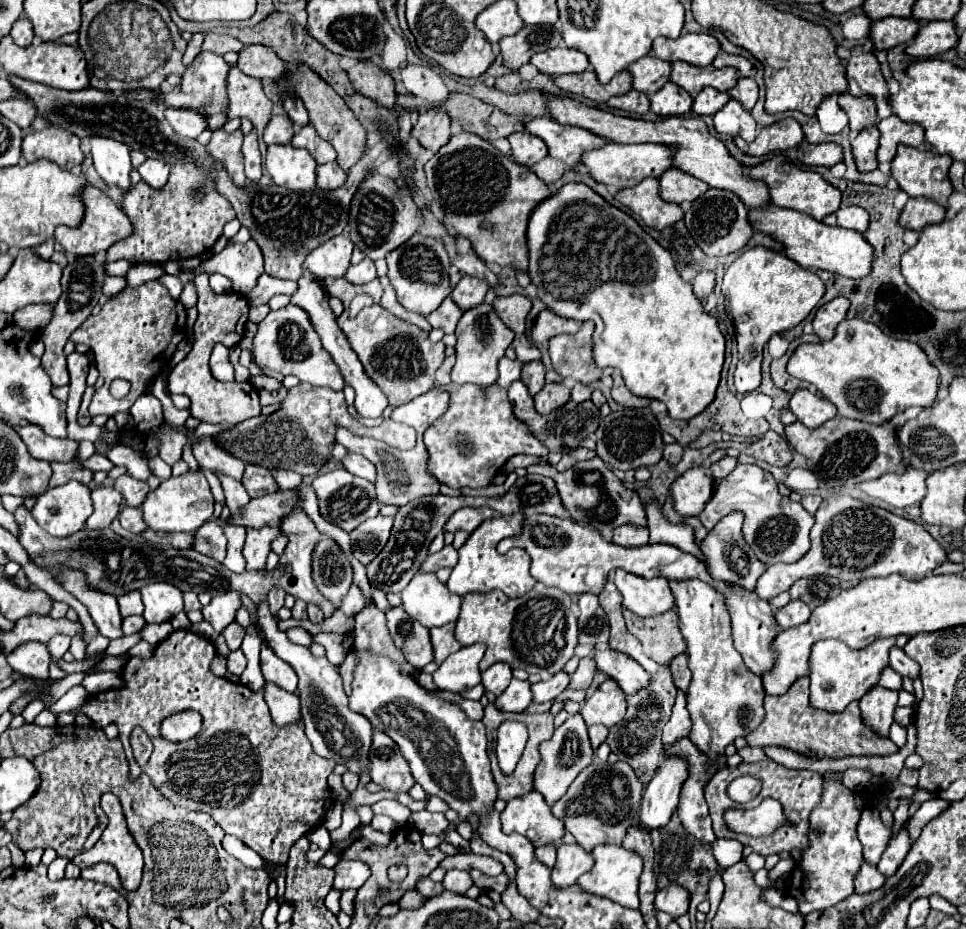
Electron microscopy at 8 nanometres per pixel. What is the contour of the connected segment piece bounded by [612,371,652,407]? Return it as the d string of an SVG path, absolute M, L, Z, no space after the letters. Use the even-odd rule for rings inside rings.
M614 371L612 373L614 377L614 385L612 385L612 399L624 407L648 407L652 403L652 399L646 399L646 397L638 397L638 395L632 395L620 375L620 371Z

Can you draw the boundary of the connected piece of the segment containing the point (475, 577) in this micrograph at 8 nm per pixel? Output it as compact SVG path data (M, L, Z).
M514 513L508 517L496 517L496 519L486 519L480 523L476 531L470 533L468 541L458 549L458 563L452 569L452 575L448 579L448 589L456 595L466 595L466 593L488 593L494 589L500 589L506 593L510 599L520 597L528 593L534 585L536 579L530 575L530 555L524 549L510 549L506 555L500 555L496 551L496 545L504 537L512 537L520 529L520 521L524 515Z

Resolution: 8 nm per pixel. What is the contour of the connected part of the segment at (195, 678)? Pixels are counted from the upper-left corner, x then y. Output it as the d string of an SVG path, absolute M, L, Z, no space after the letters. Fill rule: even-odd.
M174 631L154 649L154 655L150 659L130 657L126 661L126 665L122 667L120 687L92 695L88 703L78 711L86 713L94 721L96 729L106 729L110 723L116 725L124 747L128 747L128 735L132 727L140 725L154 743L154 753L144 771L148 773L152 785L168 801L172 801L172 805L208 813L224 829L224 833L244 841L268 863L286 863L290 847L304 833L322 823L324 813L328 811L326 803L330 799L326 779L336 763L314 753L308 737L304 735L304 723L288 729L276 729L272 725L262 689L252 691L246 685L238 685L224 677L216 677L210 667L214 657L216 649L204 637L192 631ZM178 709L200 711L204 723L198 737L192 737L190 741L182 743L170 743L164 737L160 737L158 725L164 717L176 713Z

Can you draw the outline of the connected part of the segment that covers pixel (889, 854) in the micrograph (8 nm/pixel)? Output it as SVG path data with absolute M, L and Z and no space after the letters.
M902 827L902 831L898 833L898 837L892 839L892 841L888 843L886 851L882 853L882 859L880 859L880 863L878 863L878 871L880 871L884 877L894 875L896 869L902 865L906 853L910 851L910 847L912 847L912 843L910 843L910 839L908 839L906 829Z

